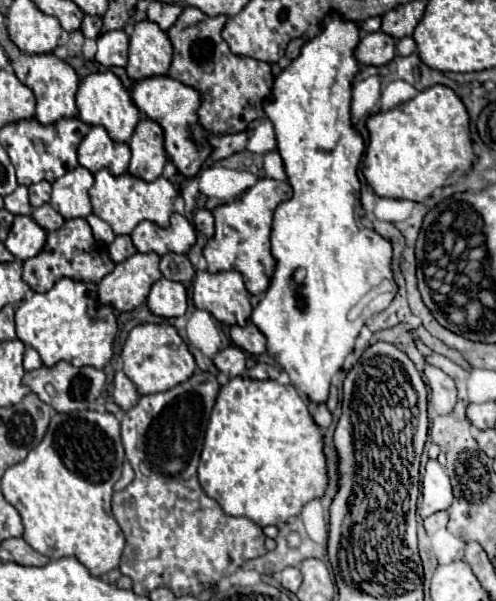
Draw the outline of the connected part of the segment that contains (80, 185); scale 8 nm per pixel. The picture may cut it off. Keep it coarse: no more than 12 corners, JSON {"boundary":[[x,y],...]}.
{"boundary":[[77,166],[53,182],[51,206],[87,218],[93,174]]}

